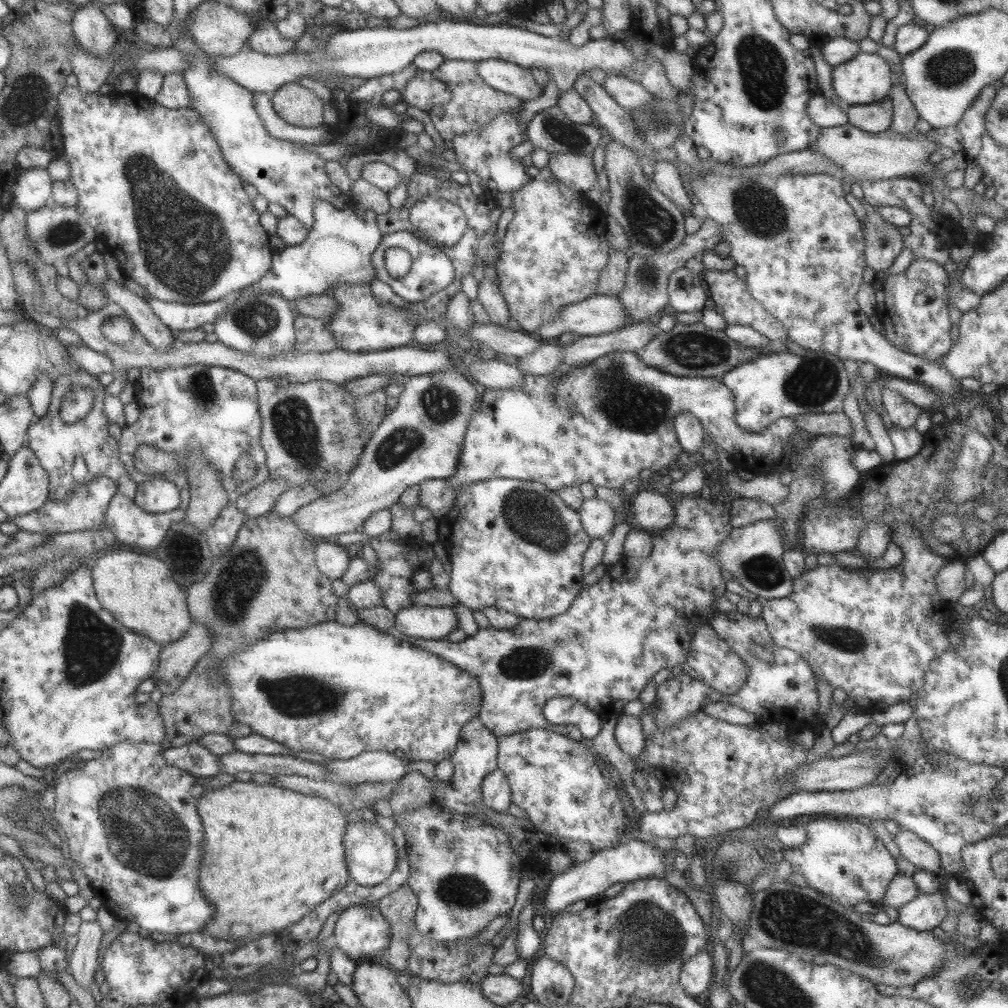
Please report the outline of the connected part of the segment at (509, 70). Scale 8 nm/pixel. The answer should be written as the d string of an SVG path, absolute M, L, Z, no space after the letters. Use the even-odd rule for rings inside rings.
M500 59L477 61L477 71L488 86L521 101L535 100L543 94L529 68Z

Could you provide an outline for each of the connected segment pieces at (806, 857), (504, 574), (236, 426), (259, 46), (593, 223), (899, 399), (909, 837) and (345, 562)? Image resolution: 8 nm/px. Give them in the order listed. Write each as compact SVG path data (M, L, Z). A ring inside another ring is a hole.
M846 816L816 819L806 827L806 843L786 848L784 859L790 862L794 872L806 878L813 889L834 896L848 908L859 902L877 904L885 897L887 886L900 871L872 827Z
M490 479L459 486L455 490L456 496L454 505L443 517L438 519L437 534L438 541L442 543L450 553L452 562L452 572L448 590L454 595L462 606L467 606L473 611L480 610L488 606L501 608L521 616L522 619L552 619L553 616L564 614L572 601L579 595L584 584L584 571L582 568L583 554L586 552L591 538L586 534L582 526L580 515L572 508L569 508L564 500L560 498L557 491L546 488L544 484L516 479Z
M204 364L180 368L166 367L164 370L156 371L145 367L141 369L141 372L140 379L134 383L137 392L136 401L142 406L139 419L134 424L124 426L121 439L118 440L119 457L131 481L135 481L138 477L132 459L140 445L150 445L173 455L178 455L180 460L185 457L183 456L184 451L206 455L209 458L209 463L223 476L223 487L232 503L235 503L240 495L262 485L270 477L267 467L267 453L260 440L263 424L259 411L260 403L256 380L242 372L234 371L232 368ZM242 454L252 456L257 464L257 470L254 477L238 484L232 478L232 472L234 472L234 464Z
M267 17L259 21L256 31L249 37L246 48L261 53L283 55L290 53L296 45L297 40L282 38L282 34L276 30L275 23Z
M534 177L531 181L524 183L516 192L512 192L512 207L513 217L511 222L507 225L507 232L502 239L502 244L500 245L500 256L496 260L496 271L498 277L495 279L495 284L500 289L500 293L504 295L504 301L508 306L508 313L513 326L519 330L524 330L532 334L537 332L537 330L549 322L549 320L555 320L557 316L560 316L560 311L564 307L568 307L570 304L577 304L582 300L590 296L596 295L596 287L598 287L598 281L604 268L608 265L608 253L610 253L610 243L606 238L606 228L608 222L608 216L605 216L598 208L597 203L592 202L586 194L582 191L572 190L569 186L566 186L563 182L554 181L550 182L539 177Z
M887 389L883 391L883 407L891 421L900 428L912 428L916 418L924 411L916 403L907 401L898 391Z
M902 829L894 839L902 857L912 862L916 868L933 873L942 871L940 853L928 842L919 838L915 832Z
M330 541L315 545L315 559L318 570L332 581L346 574L351 561L347 547Z

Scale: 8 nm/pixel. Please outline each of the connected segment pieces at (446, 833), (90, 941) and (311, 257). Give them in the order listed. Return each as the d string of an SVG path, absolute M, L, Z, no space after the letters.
M438 802L416 807L394 817L407 841L407 883L418 897L415 926L420 934L438 942L458 938L471 939L472 936L481 933L497 916L509 914L516 902L518 884L521 880L520 871L526 860L514 853L514 849L510 847L510 838L504 831L484 824L477 815L449 812Z
M97 920L82 921L77 935L78 942L68 956L68 962L76 983L88 989L95 980L94 972L102 959L100 945L104 932Z
M327 200L313 202L314 228L308 232L305 242L296 246L287 246L273 256L270 271L258 284L250 286L248 292L258 296L258 292L278 294L286 301L298 301L300 298L328 293L332 287L346 285L364 285L372 283L376 270L372 264L372 255L381 244L383 235L377 224L377 214L362 206L336 209Z

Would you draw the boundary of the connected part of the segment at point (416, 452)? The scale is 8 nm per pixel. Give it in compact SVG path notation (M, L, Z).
M455 367L410 377L402 385L396 408L389 411L365 444L357 467L349 472L349 479L338 490L302 506L291 517L301 531L324 538L358 532L372 514L396 505L402 492L410 486L426 479L445 479L456 472L468 421L480 404L476 387Z

